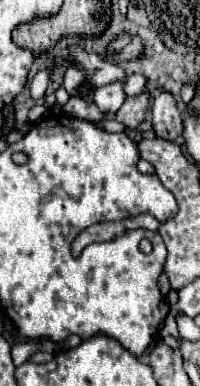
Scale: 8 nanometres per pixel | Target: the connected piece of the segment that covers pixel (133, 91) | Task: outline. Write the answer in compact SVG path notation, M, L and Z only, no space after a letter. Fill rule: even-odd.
M132 74L126 82L124 82L124 90L128 96L136 96L144 90L144 82L146 82L146 76L142 74Z

